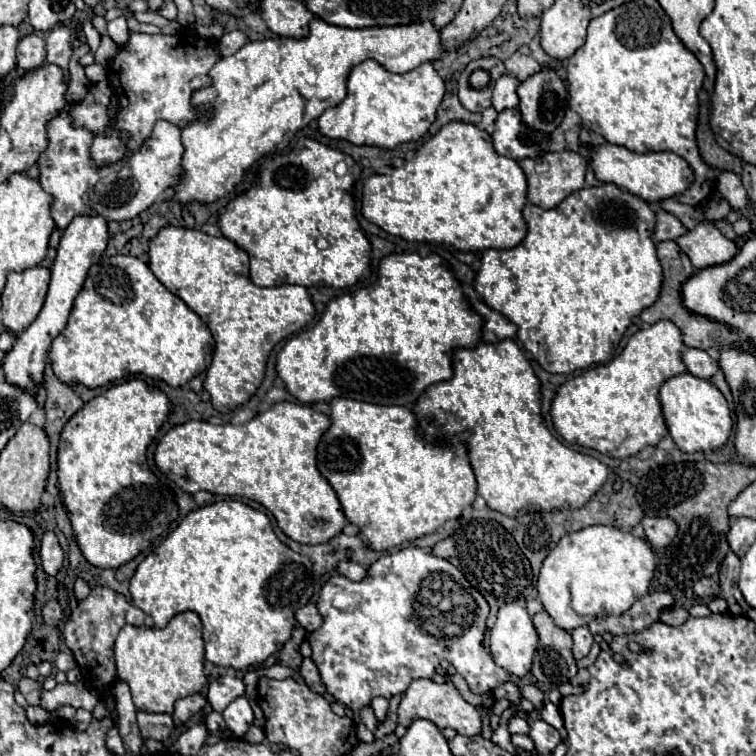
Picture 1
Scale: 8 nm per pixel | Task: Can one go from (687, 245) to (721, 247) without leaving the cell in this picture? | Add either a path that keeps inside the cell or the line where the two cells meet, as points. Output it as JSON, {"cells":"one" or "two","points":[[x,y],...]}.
{"cells":"one","points":[[703,240]]}

